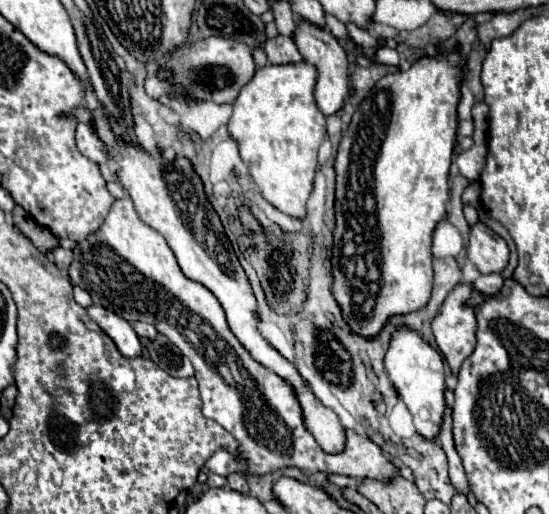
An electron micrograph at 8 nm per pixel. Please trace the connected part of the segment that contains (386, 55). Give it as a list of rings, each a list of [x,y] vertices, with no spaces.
[[[379,48],[373,62],[381,62],[381,64],[389,64],[389,66],[399,66],[399,52],[391,50],[391,48]]]

